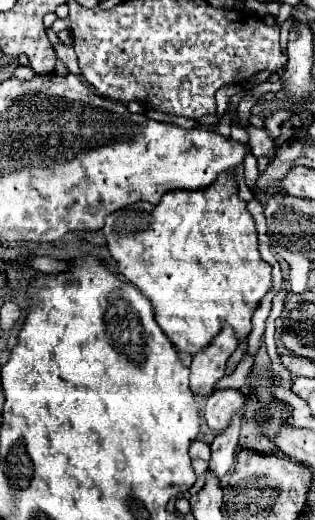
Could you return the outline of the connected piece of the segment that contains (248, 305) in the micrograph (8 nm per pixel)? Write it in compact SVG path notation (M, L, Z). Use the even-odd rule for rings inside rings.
M234 170L218 174L218 178L204 190L172 190L172 192L166 192L162 196L162 200L160 200L160 204L156 204L156 206L152 206L148 202L136 202L136 204L128 206L128 208L122 208L122 210L106 216L106 224L102 228L102 234L108 240L108 250L110 250L110 256L118 264L118 272L122 276L126 276L126 280L130 280L130 284L134 284L152 302L154 318L156 318L158 326L164 330L164 334L170 338L170 342L176 346L178 352L194 356L196 352L200 352L204 346L210 344L210 340L222 330L224 324L230 324L234 328L238 340L242 340L242 338L246 338L250 334L250 330L252 330L252 322L250 322L252 314L258 308L258 302L264 298L264 294L272 288L272 274L270 274L272 268L270 268L270 264L266 264L260 258L258 232L256 232L256 226L254 226L254 218L246 210L246 202L238 198L238 180L236 180Z

